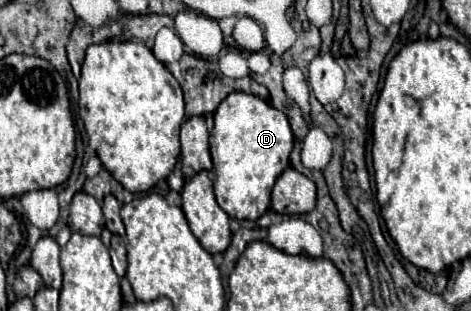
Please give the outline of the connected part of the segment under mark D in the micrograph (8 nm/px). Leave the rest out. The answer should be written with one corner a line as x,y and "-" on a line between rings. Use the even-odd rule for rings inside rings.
246,92
228,94
222,104
214,112
214,128
210,132
210,154
214,162
214,194
218,198
218,206
236,220
258,220
270,208
270,192
276,178
290,166
290,153
294,146
294,136
284,112
276,110
268,102
258,96

